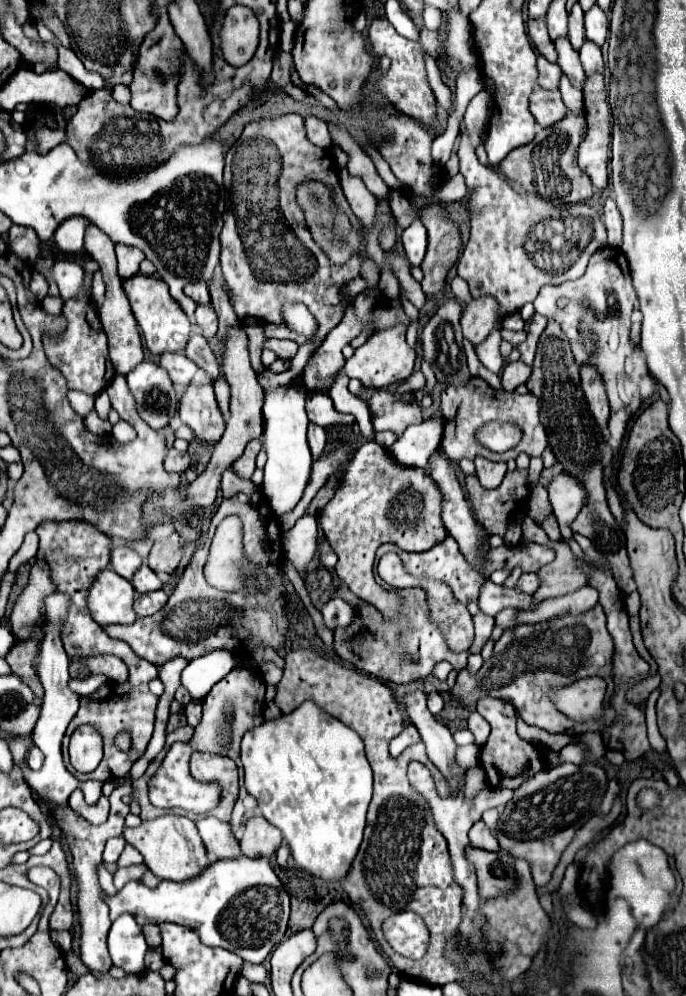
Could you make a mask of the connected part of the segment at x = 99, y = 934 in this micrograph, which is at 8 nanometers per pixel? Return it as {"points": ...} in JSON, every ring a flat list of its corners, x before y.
{"points":[[118,785,112,795,110,795,110,815,102,825,92,825,86,819,82,819,76,811,72,811,70,805,58,807,50,801,44,801,42,797,38,797,40,803,46,803,48,809,52,809,54,819,66,839,66,845,72,853,72,865,74,865,74,879,78,885,78,921,80,921,80,957,82,963,98,973,108,973,108,969,112,967,108,949,106,949,106,935,110,929,110,917,108,917,108,905,106,905,106,893,102,891,100,883,98,883,98,865,102,863,102,851,104,851,104,843,110,837,118,837,124,831,124,817,128,815,128,805,124,805,122,795,130,793,128,785]]}

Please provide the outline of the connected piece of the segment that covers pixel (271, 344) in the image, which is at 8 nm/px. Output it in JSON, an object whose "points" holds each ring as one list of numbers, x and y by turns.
{"points":[[268,339,264,343,264,349,270,349,278,355,278,359,292,359,298,351,298,345,294,341,280,341,280,339]]}

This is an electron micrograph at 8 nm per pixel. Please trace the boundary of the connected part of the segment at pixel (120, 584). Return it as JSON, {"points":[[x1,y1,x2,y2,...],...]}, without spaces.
{"points":[[106,569,100,571,92,583,94,585,90,585,86,601,96,623,100,625,134,623,136,619,136,613,132,609,134,587,130,581]]}

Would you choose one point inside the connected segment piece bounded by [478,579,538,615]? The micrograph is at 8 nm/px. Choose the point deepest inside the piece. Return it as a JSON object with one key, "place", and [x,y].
{"place":[493,598]}

